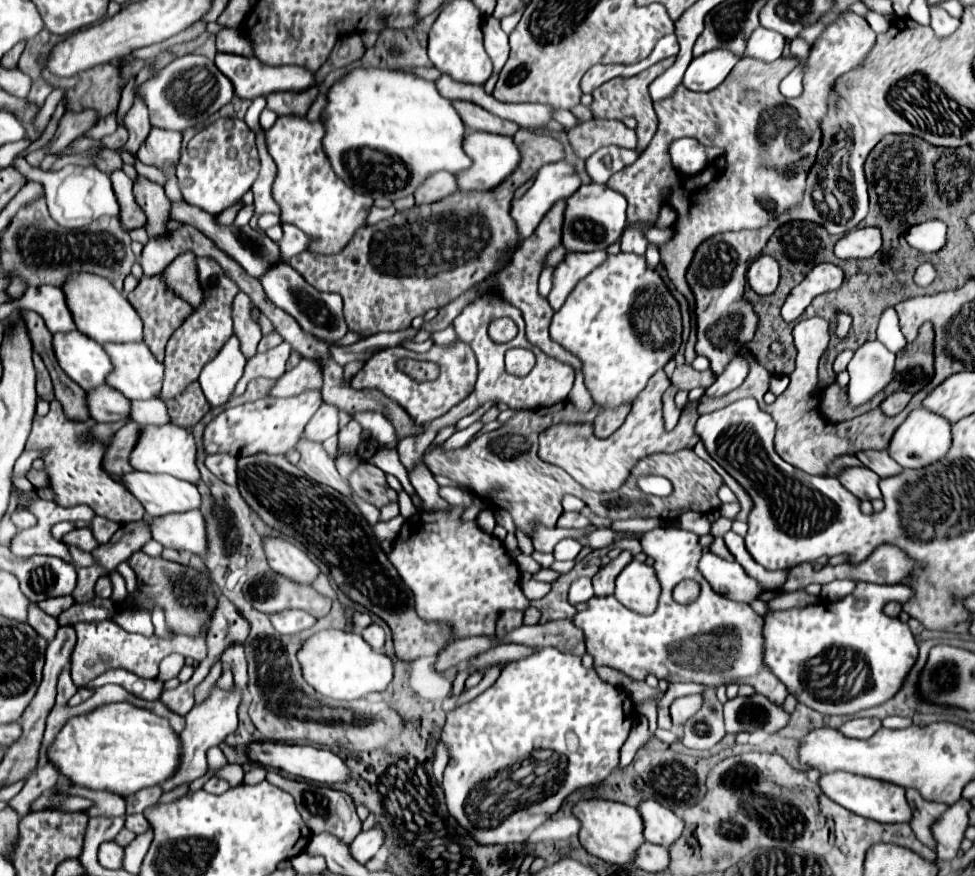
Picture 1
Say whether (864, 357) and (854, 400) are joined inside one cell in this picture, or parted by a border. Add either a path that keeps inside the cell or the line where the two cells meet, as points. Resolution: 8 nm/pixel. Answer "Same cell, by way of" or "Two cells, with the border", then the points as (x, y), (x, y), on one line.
Same cell, by way of (866, 379)

